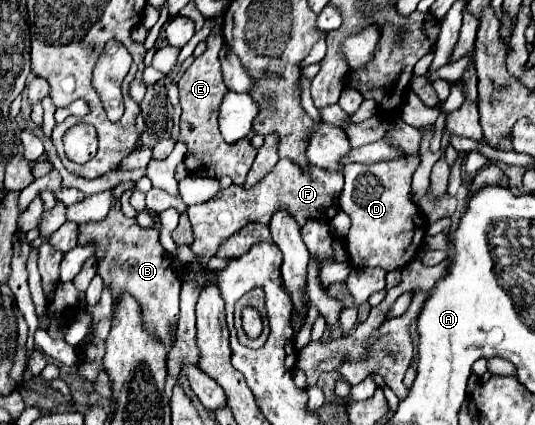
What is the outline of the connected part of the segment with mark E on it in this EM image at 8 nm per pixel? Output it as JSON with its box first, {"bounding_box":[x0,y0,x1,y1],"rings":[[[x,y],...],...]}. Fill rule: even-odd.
{"bounding_box":[178,36,256,184],"rings":[[[210,36],[206,39],[207,49],[198,56],[192,66],[186,68],[184,76],[178,82],[178,94],[182,104],[182,118],[180,118],[180,140],[188,144],[188,154],[184,158],[192,176],[208,176],[208,178],[222,178],[230,176],[234,184],[244,184],[246,174],[256,158],[256,148],[248,140],[240,140],[234,146],[226,144],[220,130],[218,130],[218,106],[228,92],[222,82],[222,70],[218,52],[224,46],[222,36]]]}

